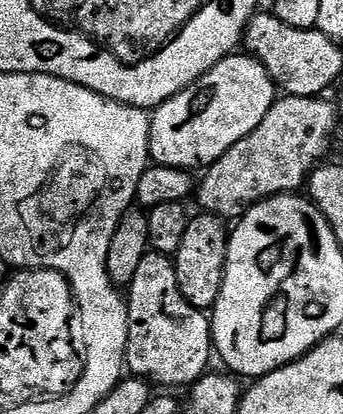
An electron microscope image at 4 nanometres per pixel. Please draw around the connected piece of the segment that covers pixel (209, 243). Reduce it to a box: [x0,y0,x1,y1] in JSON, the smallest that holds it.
[173,212,228,311]

